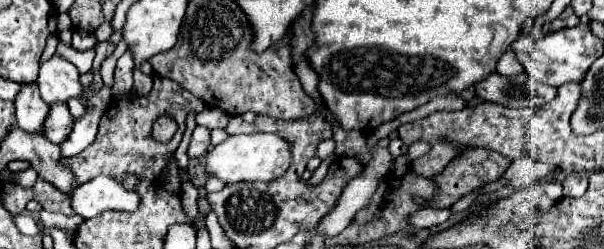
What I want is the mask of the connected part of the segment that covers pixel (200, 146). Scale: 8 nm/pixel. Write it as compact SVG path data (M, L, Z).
M197 125L191 137L191 145L189 145L189 157L201 157L205 155L209 149L209 129Z

